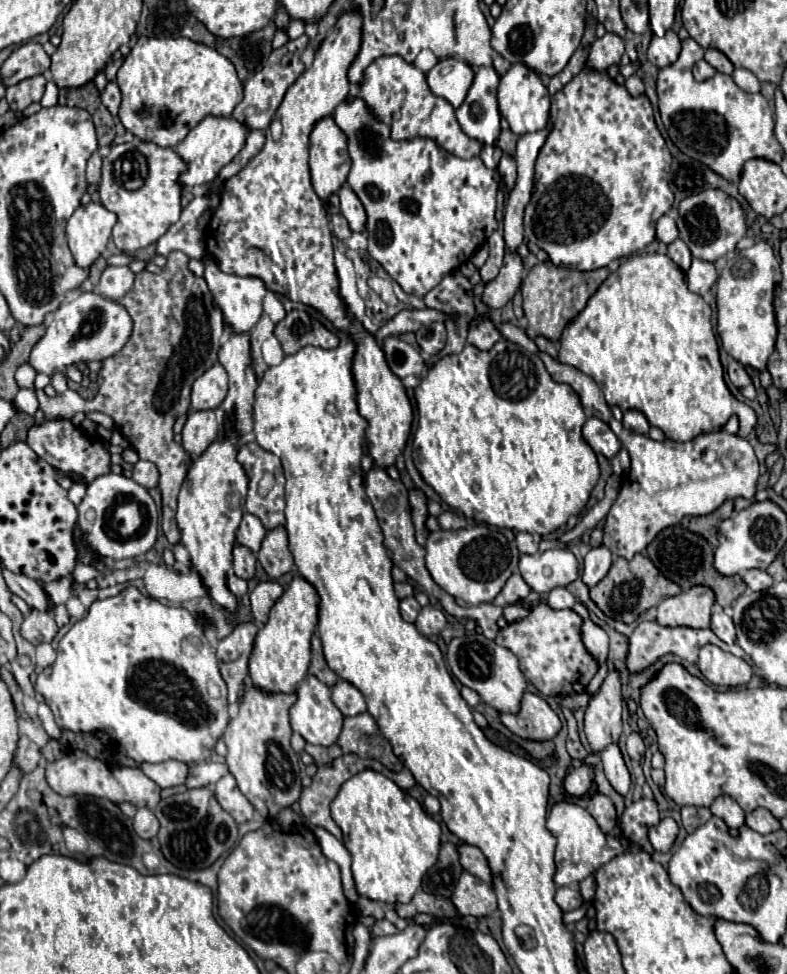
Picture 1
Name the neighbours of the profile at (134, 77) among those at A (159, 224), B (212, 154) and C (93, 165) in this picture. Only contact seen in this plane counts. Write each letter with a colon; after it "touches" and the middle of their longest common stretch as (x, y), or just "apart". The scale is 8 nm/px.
A: touches (154, 143)
B: touches (198, 122)
C: apart

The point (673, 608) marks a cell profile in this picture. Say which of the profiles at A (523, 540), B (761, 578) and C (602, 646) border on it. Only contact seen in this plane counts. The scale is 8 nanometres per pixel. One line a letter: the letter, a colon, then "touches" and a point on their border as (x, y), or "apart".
A: apart
B: apart
C: apart

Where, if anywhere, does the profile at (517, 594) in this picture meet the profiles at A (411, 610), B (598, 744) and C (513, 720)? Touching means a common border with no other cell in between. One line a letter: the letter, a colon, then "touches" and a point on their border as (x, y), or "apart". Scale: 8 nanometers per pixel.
A: apart
B: apart
C: apart

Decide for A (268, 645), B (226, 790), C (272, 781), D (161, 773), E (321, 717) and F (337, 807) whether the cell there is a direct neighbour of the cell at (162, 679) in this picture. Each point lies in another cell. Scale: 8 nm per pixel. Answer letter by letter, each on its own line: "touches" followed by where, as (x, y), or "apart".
A: apart
B: apart
C: touches (226, 726)
D: touches (165, 761)
E: apart
F: apart

